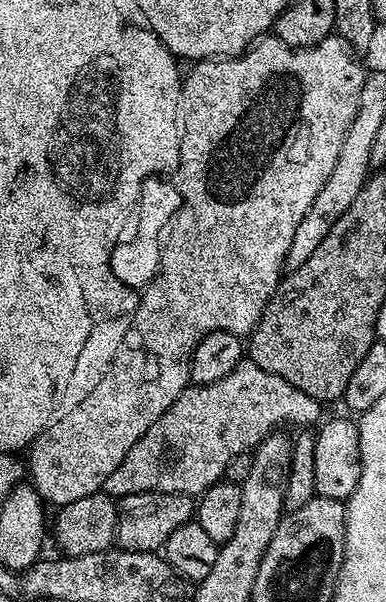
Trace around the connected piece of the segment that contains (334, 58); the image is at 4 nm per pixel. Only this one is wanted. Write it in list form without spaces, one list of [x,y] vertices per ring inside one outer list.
[[[265,36],[248,47],[242,54],[219,60],[200,60],[195,63],[192,71],[187,71],[182,82],[180,104],[182,107],[182,137],[180,150],[184,153],[184,194],[188,194],[188,206],[184,206],[184,218],[180,218],[180,226],[176,226],[176,234],[172,234],[172,246],[168,246],[168,254],[164,254],[164,274],[156,278],[156,286],[148,290],[148,298],[144,298],[144,306],[140,306],[140,314],[130,324],[128,335],[122,340],[120,351],[108,369],[108,375],[103,378],[98,388],[74,408],[74,412],[66,412],[62,420],[58,420],[40,433],[32,441],[26,451],[26,474],[30,484],[40,493],[45,503],[52,502],[56,508],[61,508],[90,496],[91,493],[103,491],[106,480],[110,480],[110,472],[126,460],[126,452],[138,444],[138,440],[178,400],[180,393],[190,385],[190,360],[194,348],[210,332],[229,330],[232,334],[251,335],[252,329],[258,324],[266,304],[271,300],[273,292],[280,285],[285,273],[284,261],[286,252],[290,252],[290,244],[294,240],[294,231],[306,216],[310,204],[314,204],[314,196],[322,192],[322,184],[330,180],[330,172],[334,172],[334,164],[338,161],[338,152],[342,149],[342,140],[346,140],[346,132],[358,112],[358,96],[362,96],[362,86],[366,77],[366,69],[356,58],[349,42],[339,36],[333,36],[314,44],[310,48],[290,48],[282,44],[275,36]]]

